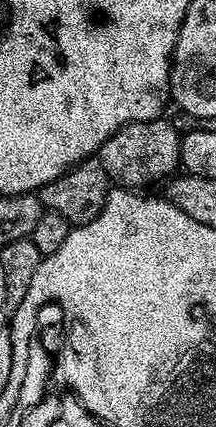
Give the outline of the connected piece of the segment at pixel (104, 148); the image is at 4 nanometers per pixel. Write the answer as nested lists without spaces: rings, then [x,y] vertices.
[[[161,117],[141,123],[127,123],[100,146],[98,158],[113,184],[129,189],[148,189],[151,183],[163,184],[177,174],[181,132],[175,131],[166,120]]]

